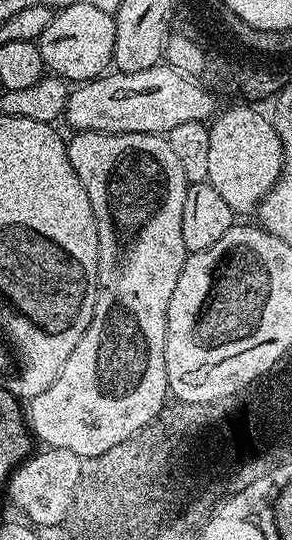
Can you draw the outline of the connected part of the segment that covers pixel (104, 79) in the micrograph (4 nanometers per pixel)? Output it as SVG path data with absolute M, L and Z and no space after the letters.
M167 63L133 73L108 71L69 92L66 122L76 133L167 135L182 123L207 122L217 112L215 99L200 81Z

